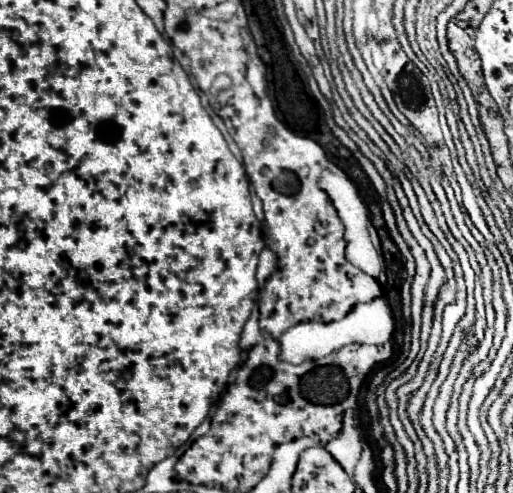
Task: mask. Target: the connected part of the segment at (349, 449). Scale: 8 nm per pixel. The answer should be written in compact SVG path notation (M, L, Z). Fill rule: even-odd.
M347 410L340 433L325 447L351 477L354 476L362 451L362 430L356 418L355 410Z

